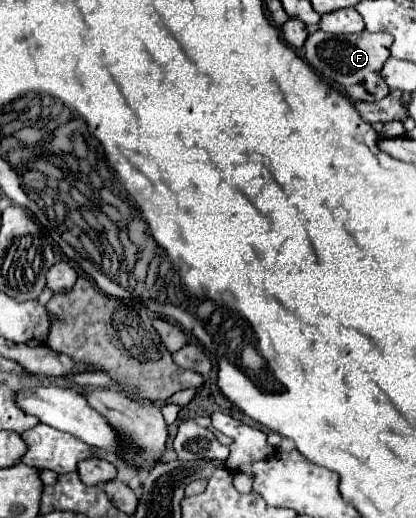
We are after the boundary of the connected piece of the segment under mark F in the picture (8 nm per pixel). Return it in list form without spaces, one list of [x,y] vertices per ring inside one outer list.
[[[317,30],[305,40],[305,60],[313,66],[313,70],[319,76],[341,86],[353,102],[361,102],[361,100],[375,102],[389,94],[389,88],[385,80],[381,78],[381,68],[385,60],[389,58],[391,44],[393,44],[393,36],[389,36],[387,32],[373,34],[373,32],[363,30],[359,34],[335,36],[335,34]]]

